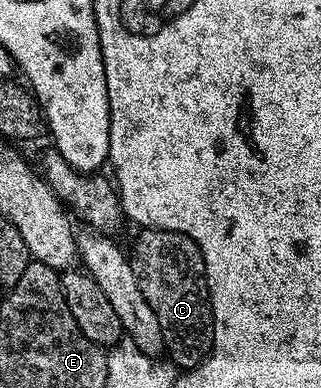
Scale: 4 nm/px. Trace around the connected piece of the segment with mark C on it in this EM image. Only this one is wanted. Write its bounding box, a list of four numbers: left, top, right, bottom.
[128,228,213,370]

